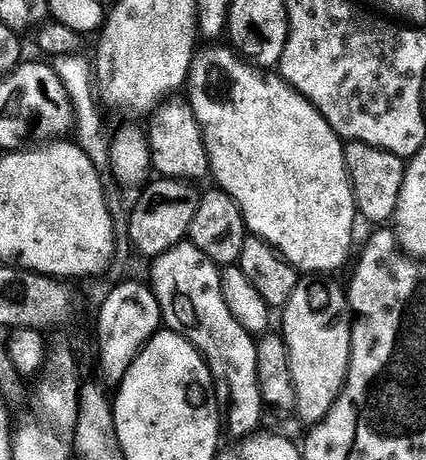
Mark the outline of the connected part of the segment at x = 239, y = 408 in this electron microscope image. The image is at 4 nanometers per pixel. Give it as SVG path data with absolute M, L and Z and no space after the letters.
M189 240L177 243L150 264L152 266L149 287L151 293L155 295L157 304L160 305L162 325L189 340L189 344L193 344L205 360L215 385L215 399L219 401L219 413L226 433L228 430L235 440L251 437L260 429L259 421L263 418L263 410L265 411L265 403L257 380L257 342L249 331L241 328L237 320L233 320L233 312L229 312L229 304L225 304L225 295L221 293L220 267Z

